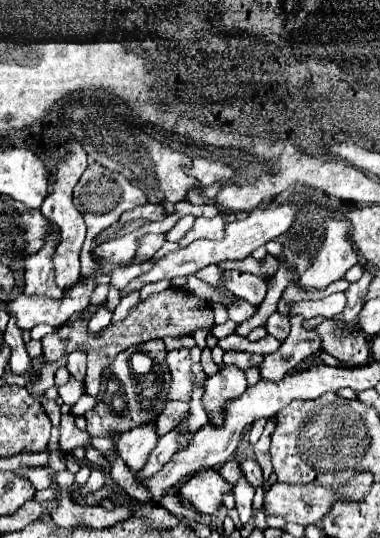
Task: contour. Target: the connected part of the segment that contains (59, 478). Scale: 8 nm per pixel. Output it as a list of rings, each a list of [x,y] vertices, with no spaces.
[[[68,470],[56,472],[56,476],[54,476],[54,484],[56,484],[58,488],[62,488],[62,490],[66,490],[66,487],[72,486],[74,483],[74,474],[72,474],[72,472],[68,472]]]

